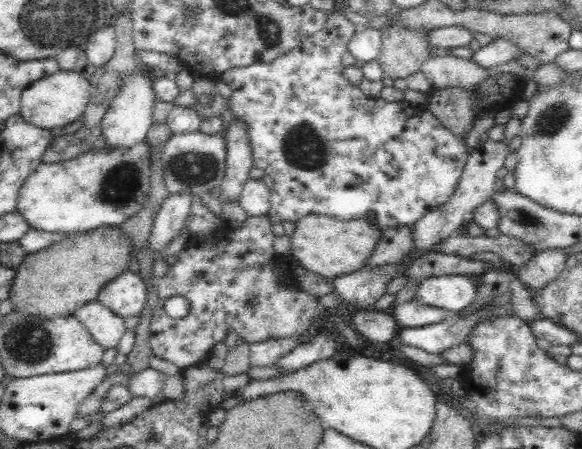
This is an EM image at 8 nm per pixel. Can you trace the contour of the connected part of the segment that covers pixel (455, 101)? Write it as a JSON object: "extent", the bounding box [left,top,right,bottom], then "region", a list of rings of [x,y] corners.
{"extent":[424,75,525,139],"region":[[[488,75],[486,79],[483,79],[472,89],[450,86],[445,88],[433,87],[430,92],[425,94],[424,104],[446,128],[463,139],[462,136],[467,136],[472,130],[481,113],[497,113],[504,109],[513,109],[516,104],[521,103],[525,84],[525,78],[516,75]]]}

